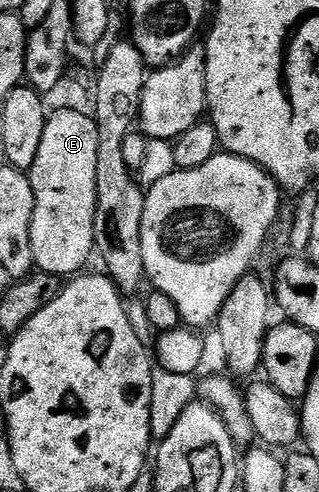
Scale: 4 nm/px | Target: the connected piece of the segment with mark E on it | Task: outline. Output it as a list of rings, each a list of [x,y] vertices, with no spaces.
[[[75,110],[50,112],[46,117],[44,138],[40,138],[40,150],[36,162],[28,170],[34,191],[34,213],[32,214],[32,254],[37,271],[73,278],[83,271],[82,268],[95,255],[94,223],[97,206],[97,122],[95,118],[85,117]]]

